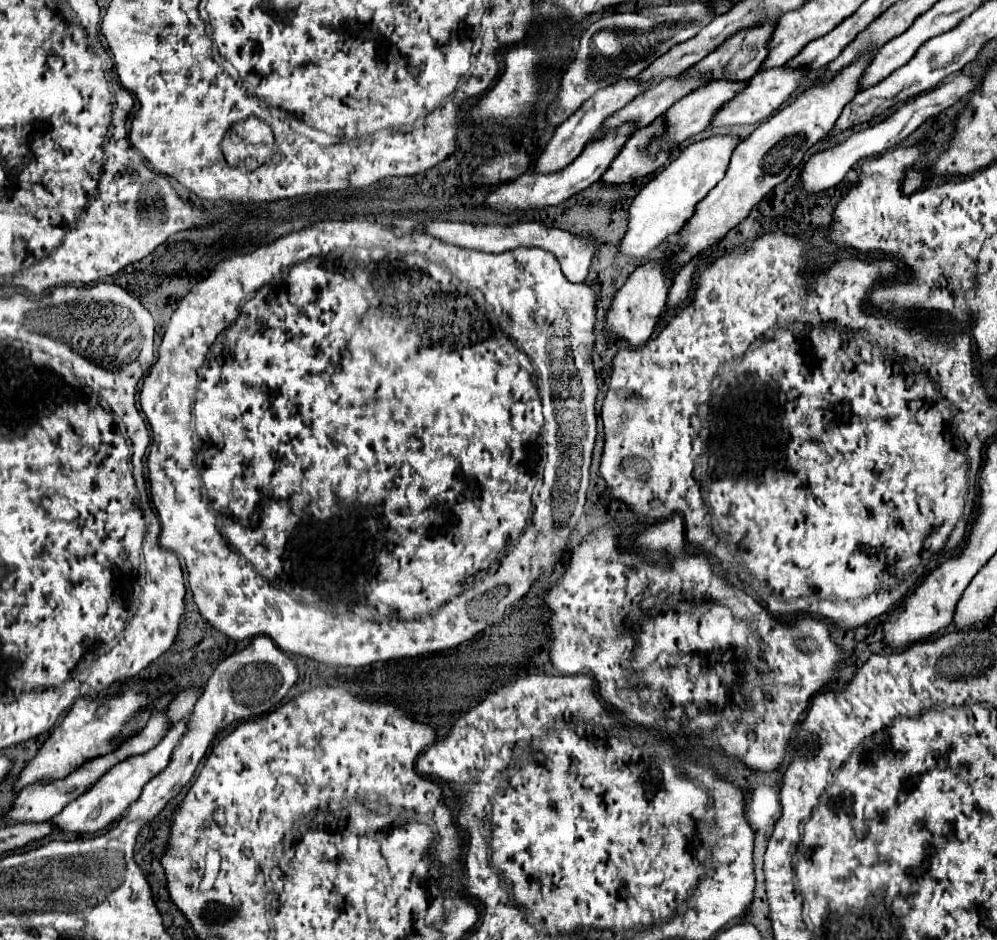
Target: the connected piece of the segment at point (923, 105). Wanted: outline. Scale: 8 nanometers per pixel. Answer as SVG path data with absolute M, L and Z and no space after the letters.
M956 75L954 79L938 85L936 89L928 91L928 93L922 93L918 95L912 103L904 105L902 109L898 109L892 117L888 117L886 121L882 123L876 123L876 125L870 125L858 133L854 133L850 139L846 139L844 143L838 143L836 147L830 147L826 151L820 151L816 155L812 155L812 159L804 165L804 171L800 175L800 181L804 185L804 189L808 193L816 193L816 191L824 191L824 189L830 189L830 187L836 187L844 175L850 171L850 167L854 163L858 163L860 159L866 159L866 157L874 157L874 155L880 155L884 151L888 151L890 147L898 145L902 139L906 139L914 129L918 129L926 119L930 117L936 117L940 115L944 109L952 107L956 101L960 101L962 97L970 95L972 91L976 89L976 77L972 75Z

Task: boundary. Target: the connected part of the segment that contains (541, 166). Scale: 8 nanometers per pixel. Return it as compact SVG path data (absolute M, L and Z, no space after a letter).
M620 79L616 83L612 83L610 87L604 87L602 91L596 91L570 119L566 119L554 133L554 137L550 139L550 143L546 145L544 153L536 159L534 171L538 175L550 175L556 171L566 169L586 147L586 143L592 139L592 135L602 127L604 119L610 117L614 111L620 111L626 103L630 103L630 99L634 99L638 93L642 93L646 87L642 83L638 83L636 79Z

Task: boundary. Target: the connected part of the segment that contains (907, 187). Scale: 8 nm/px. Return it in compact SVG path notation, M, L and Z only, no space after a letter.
M908 171L908 173L906 173L906 179L904 179L904 193L908 195L908 193L914 193L914 191L918 191L918 189L922 187L922 183L924 183L924 179L926 179L926 177L928 177L926 173Z

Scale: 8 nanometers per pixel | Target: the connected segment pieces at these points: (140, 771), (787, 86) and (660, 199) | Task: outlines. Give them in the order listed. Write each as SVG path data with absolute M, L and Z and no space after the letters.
M188 719L178 723L178 727L170 729L168 735L154 749L150 749L146 755L134 755L132 759L124 759L122 763L112 767L106 775L102 775L94 783L94 787L90 787L78 799L68 803L58 815L54 815L50 819L50 823L54 823L54 827L60 833L96 833L96 831L106 829L110 823L114 823L118 817L122 817L128 811L128 807L140 797L142 787L166 767L166 763L170 761L172 749L176 747L178 739L182 739L182 731L184 731L186 723L188 723Z
M778 67L778 69L756 73L742 91L738 91L730 101L726 101L716 111L710 127L746 125L746 123L760 123L760 121L768 119L792 95L792 91L798 87L798 83L802 81L802 77L804 77L802 69L788 69L788 67Z
M714 135L688 145L676 159L672 159L660 175L656 175L632 201L628 231L620 243L618 253L626 259L644 259L666 239L678 235L688 219L694 215L696 205L708 195L710 189L726 175L732 151L742 139L736 135Z

